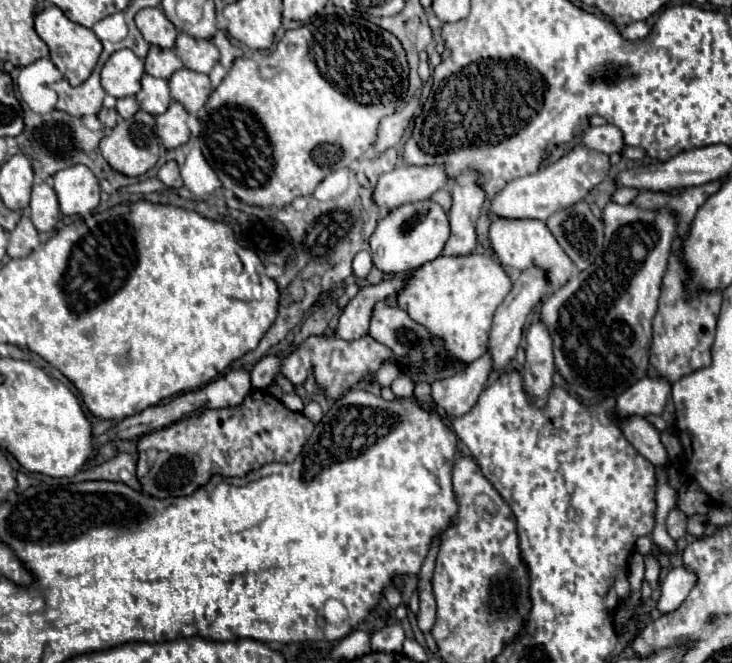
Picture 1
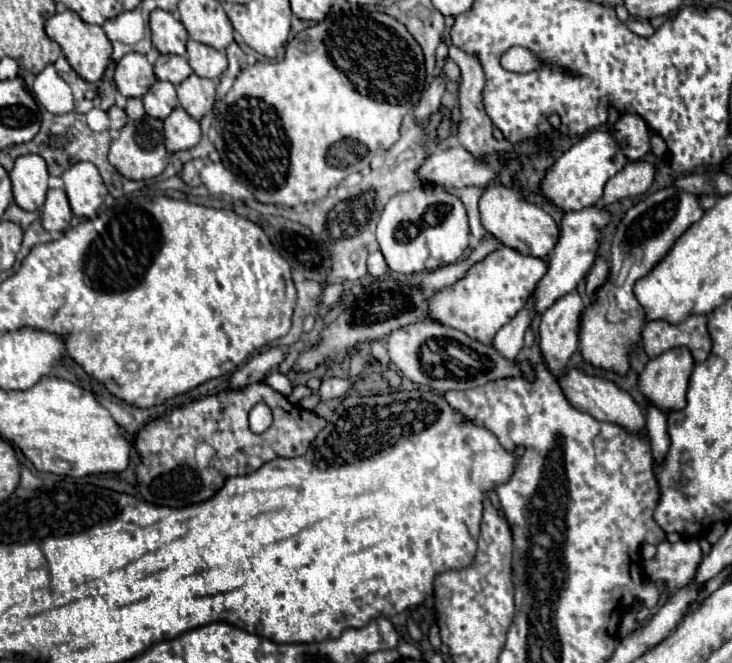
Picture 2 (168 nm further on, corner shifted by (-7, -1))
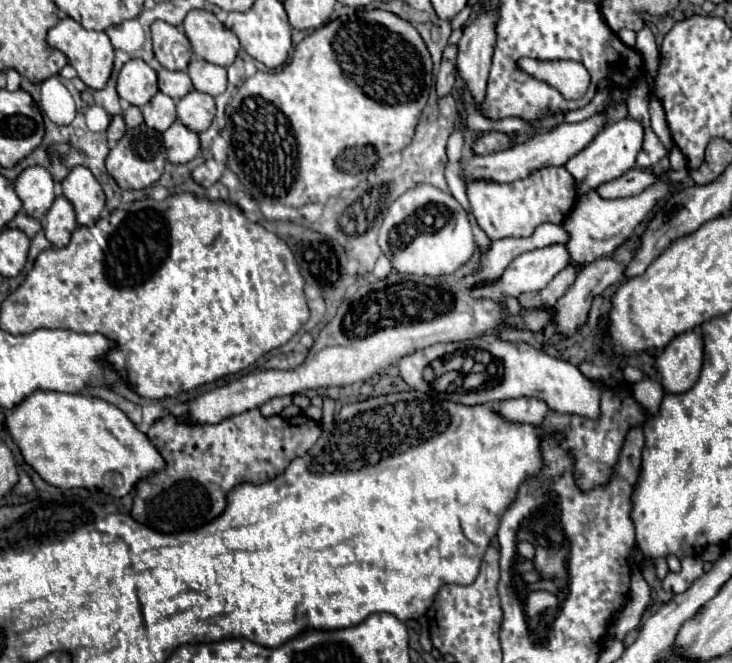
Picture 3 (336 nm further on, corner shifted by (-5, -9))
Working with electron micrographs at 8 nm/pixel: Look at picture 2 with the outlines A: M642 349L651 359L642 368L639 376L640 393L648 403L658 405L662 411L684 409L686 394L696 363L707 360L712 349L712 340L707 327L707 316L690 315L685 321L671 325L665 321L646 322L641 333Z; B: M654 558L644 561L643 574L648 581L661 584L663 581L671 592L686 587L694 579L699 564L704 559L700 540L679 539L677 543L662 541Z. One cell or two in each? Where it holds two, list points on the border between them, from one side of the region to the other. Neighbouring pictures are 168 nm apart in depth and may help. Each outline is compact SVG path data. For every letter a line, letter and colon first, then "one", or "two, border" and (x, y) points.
A: two, border (651, 358), (675, 346), (684, 345), (690, 351), (695, 363)
B: one

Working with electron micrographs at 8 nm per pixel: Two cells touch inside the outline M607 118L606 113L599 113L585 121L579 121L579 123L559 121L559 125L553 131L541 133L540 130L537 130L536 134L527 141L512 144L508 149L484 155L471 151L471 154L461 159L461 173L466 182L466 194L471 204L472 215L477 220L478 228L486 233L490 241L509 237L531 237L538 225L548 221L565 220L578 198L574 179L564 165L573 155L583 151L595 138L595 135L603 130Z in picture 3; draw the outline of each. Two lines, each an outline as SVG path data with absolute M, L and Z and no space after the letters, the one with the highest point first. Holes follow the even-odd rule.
M606 113L593 115L579 123L566 123L559 121L553 131L541 133L537 130L535 135L523 143L512 144L508 149L494 151L484 155L471 154L461 159L461 173L465 182L469 181L493 181L494 183L511 183L518 179L525 179L531 173L546 169L546 167L564 166L567 161L579 151L583 151L595 135L606 126Z
M564 166L546 167L511 183L469 181L466 182L466 190L478 228L486 233L490 241L531 237L538 225L565 220L578 199L574 179Z

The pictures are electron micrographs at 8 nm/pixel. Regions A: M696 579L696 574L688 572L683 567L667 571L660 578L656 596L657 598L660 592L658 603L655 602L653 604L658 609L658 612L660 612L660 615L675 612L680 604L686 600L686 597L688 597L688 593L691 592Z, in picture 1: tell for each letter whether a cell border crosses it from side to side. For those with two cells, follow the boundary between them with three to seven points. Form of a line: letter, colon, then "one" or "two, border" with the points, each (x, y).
A: one

